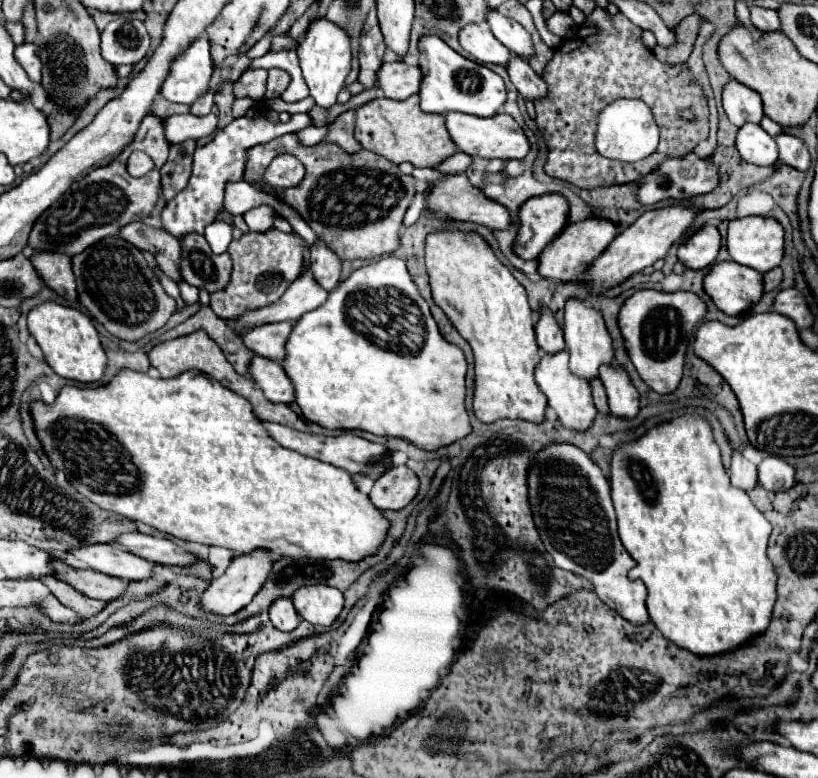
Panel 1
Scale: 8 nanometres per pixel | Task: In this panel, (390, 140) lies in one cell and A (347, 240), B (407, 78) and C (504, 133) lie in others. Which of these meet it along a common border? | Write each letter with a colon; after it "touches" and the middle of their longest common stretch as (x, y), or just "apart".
A: touches (381, 156)
B: touches (399, 99)
C: touches (449, 133)

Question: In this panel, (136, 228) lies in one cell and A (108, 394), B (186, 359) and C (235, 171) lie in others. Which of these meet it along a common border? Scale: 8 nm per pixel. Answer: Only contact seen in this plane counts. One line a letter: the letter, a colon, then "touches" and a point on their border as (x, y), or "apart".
A: apart
B: apart
C: touches (170, 233)

